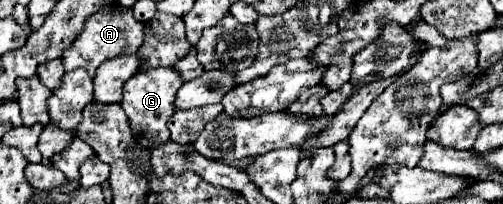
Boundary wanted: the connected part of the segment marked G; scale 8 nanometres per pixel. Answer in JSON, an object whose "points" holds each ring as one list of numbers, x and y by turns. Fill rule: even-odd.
{"points":[[156,69,156,71,142,71,136,73,132,79,124,83,124,97,120,101,122,109,126,111,130,119,130,129,136,137,136,141,146,149,156,149,160,143,170,141,170,131,166,127,168,119,174,115,172,99,176,91,180,89,180,75,176,75,176,69]]}

